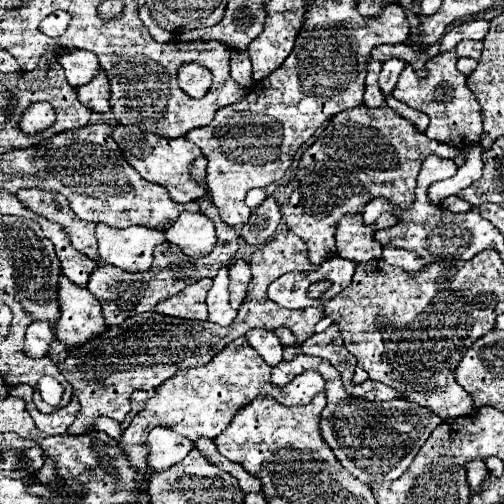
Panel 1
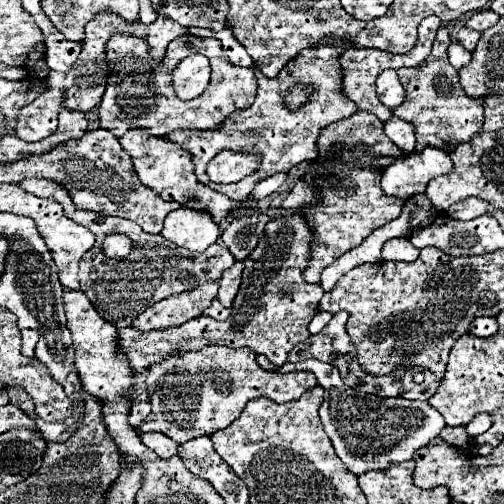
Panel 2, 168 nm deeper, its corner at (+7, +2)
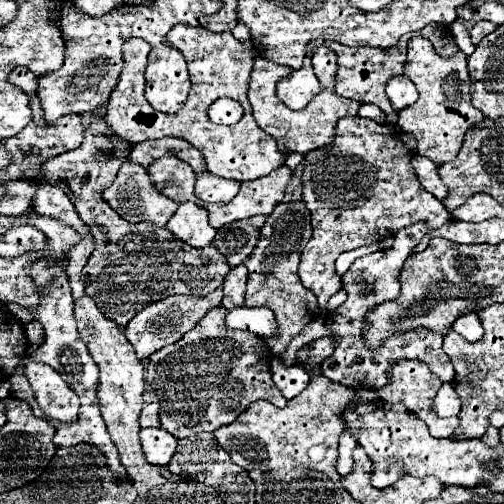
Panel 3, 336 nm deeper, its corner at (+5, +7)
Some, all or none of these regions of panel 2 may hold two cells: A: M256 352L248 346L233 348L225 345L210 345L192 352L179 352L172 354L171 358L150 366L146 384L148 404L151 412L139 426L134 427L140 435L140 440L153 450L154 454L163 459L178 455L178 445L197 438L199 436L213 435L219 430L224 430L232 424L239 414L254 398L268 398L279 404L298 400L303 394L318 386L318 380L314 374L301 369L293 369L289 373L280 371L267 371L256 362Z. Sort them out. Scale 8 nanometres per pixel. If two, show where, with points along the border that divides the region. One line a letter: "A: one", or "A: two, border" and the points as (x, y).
A: two, border (139, 434), (159, 430), (168, 435), (177, 445)

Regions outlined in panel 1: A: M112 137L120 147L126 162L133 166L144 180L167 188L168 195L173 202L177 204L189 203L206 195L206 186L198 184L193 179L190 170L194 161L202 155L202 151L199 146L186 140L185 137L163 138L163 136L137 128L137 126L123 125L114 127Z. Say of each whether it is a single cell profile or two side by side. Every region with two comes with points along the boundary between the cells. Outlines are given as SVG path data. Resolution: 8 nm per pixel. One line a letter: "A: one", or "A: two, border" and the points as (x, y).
A: one

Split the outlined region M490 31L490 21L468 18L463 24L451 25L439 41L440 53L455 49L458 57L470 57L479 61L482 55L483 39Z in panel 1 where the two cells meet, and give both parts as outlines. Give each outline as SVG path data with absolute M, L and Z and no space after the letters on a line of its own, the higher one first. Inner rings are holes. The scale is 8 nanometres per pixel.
M481 17L468 18L463 24L451 25L439 41L440 53L456 49L457 44L464 39L483 41L489 31L490 21Z
M464 39L456 46L458 57L470 57L479 61L482 55L483 41Z

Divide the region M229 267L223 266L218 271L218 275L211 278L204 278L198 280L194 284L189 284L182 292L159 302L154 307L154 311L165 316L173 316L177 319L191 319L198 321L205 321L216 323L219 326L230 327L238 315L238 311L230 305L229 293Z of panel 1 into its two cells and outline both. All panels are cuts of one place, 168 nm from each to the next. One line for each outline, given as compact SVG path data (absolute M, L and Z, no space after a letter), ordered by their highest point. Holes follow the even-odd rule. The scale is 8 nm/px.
M223 266L218 275L213 278L206 298L208 321L223 327L230 327L238 315L238 311L230 305L229 293L229 267Z
M204 278L194 284L189 284L182 292L159 302L154 311L165 316L173 316L177 319L191 319L205 321L208 319L206 298L210 287L213 286L213 279Z

